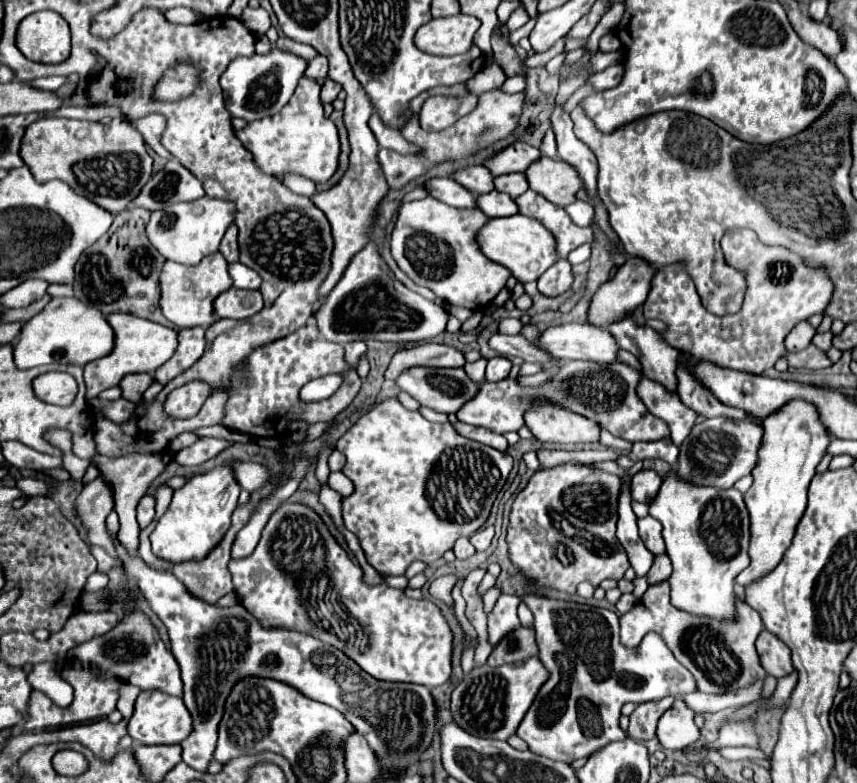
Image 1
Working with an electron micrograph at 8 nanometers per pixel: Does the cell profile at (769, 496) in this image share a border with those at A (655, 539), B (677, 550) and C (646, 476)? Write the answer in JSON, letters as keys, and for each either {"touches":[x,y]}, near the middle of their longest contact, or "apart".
{"A":"apart","B":{"touches":[748,563]},"C":"apart"}

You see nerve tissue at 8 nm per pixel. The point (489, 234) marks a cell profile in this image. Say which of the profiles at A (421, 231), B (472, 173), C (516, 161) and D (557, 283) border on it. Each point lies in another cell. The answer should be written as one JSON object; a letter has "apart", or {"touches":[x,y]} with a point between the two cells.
{"A":{"touches":[488,256]},"B":"apart","C":"apart","D":{"touches":[547,268]}}

